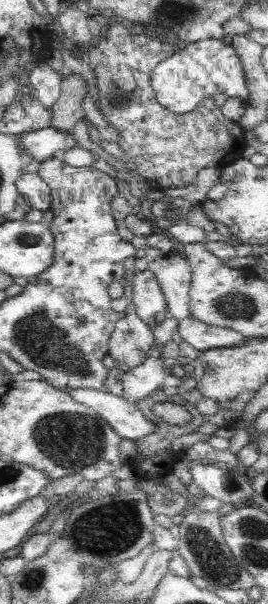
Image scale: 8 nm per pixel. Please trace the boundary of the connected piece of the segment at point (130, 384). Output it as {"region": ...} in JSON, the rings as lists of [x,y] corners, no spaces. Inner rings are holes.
{"region":[[[154,342],[145,363],[122,374],[120,380],[123,386],[122,397],[127,399],[127,402],[135,404],[145,396],[150,396],[154,390],[163,387],[162,380],[163,375],[166,374],[168,362],[163,358],[162,349]]]}

